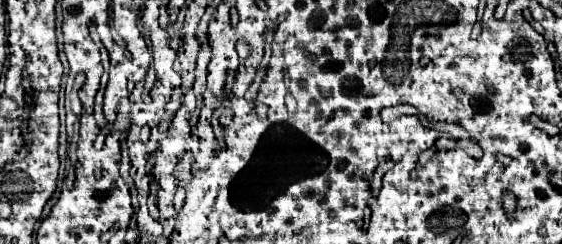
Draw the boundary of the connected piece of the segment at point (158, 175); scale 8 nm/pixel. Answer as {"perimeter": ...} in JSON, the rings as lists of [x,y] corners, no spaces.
{"perimeter":[[[191,87],[183,98],[182,105],[174,115],[168,133],[158,133],[150,135],[150,140],[159,143],[155,151],[155,164],[153,166],[152,175],[160,185],[160,194],[158,194],[158,209],[160,213],[160,221],[163,223],[167,218],[170,218],[176,212],[173,206],[173,197],[178,187],[179,181],[174,177],[176,165],[180,161],[183,154],[187,151],[186,144],[190,144],[192,140],[190,118],[196,111],[196,97],[193,94]]]}

